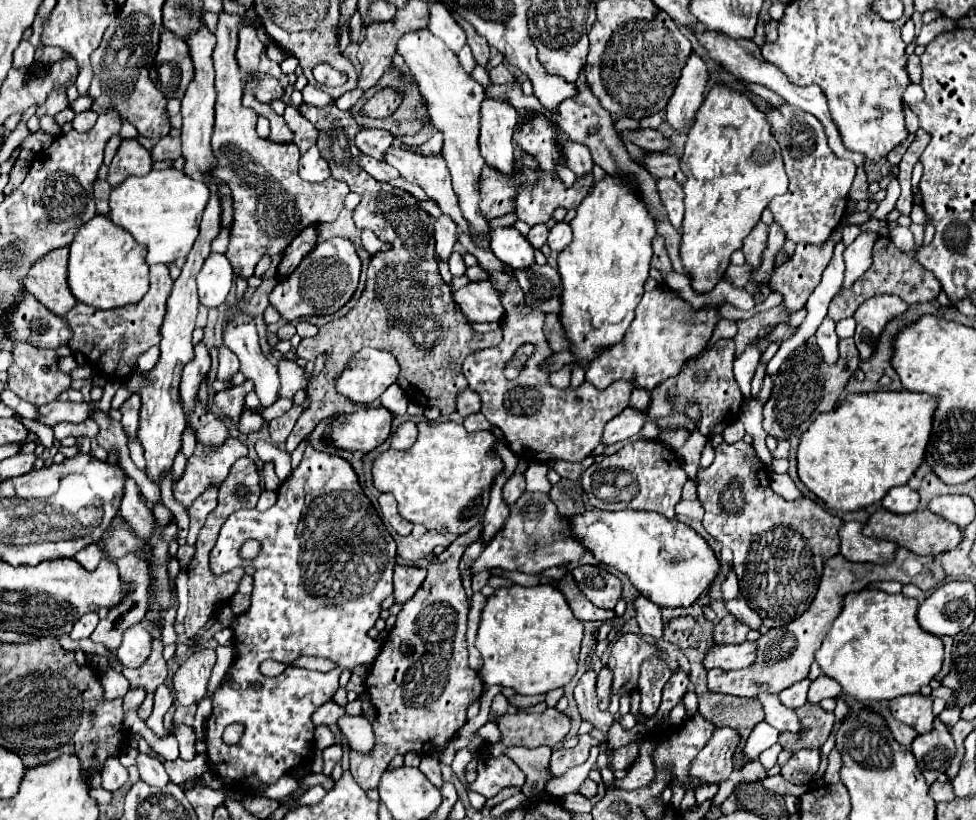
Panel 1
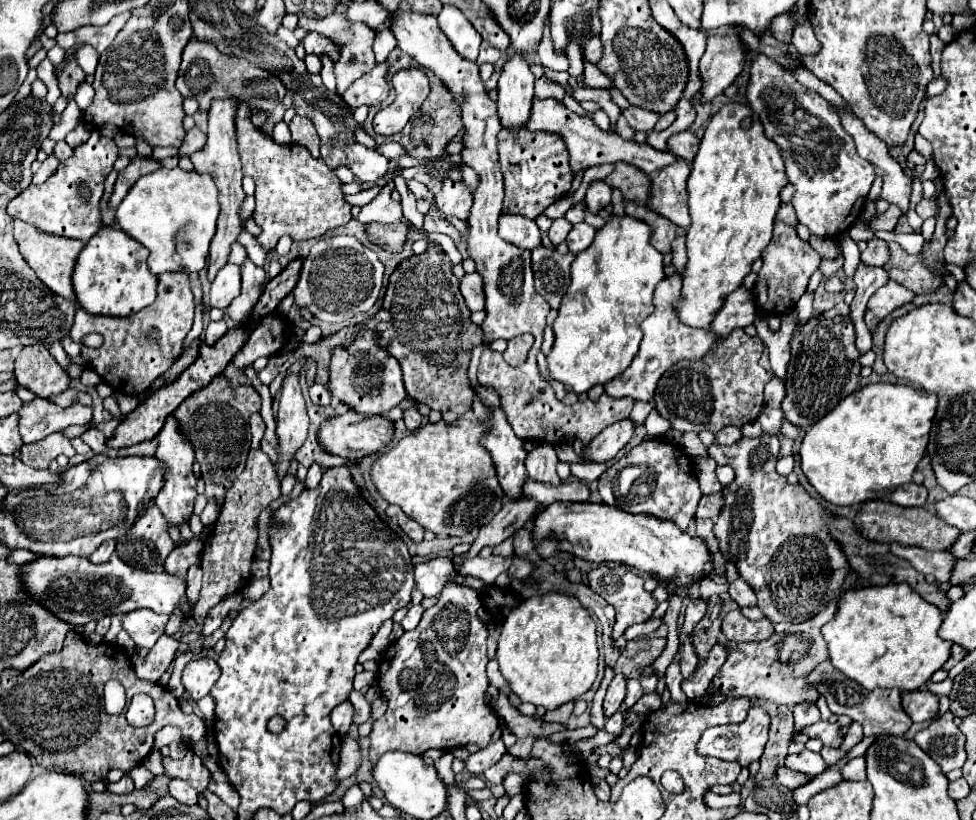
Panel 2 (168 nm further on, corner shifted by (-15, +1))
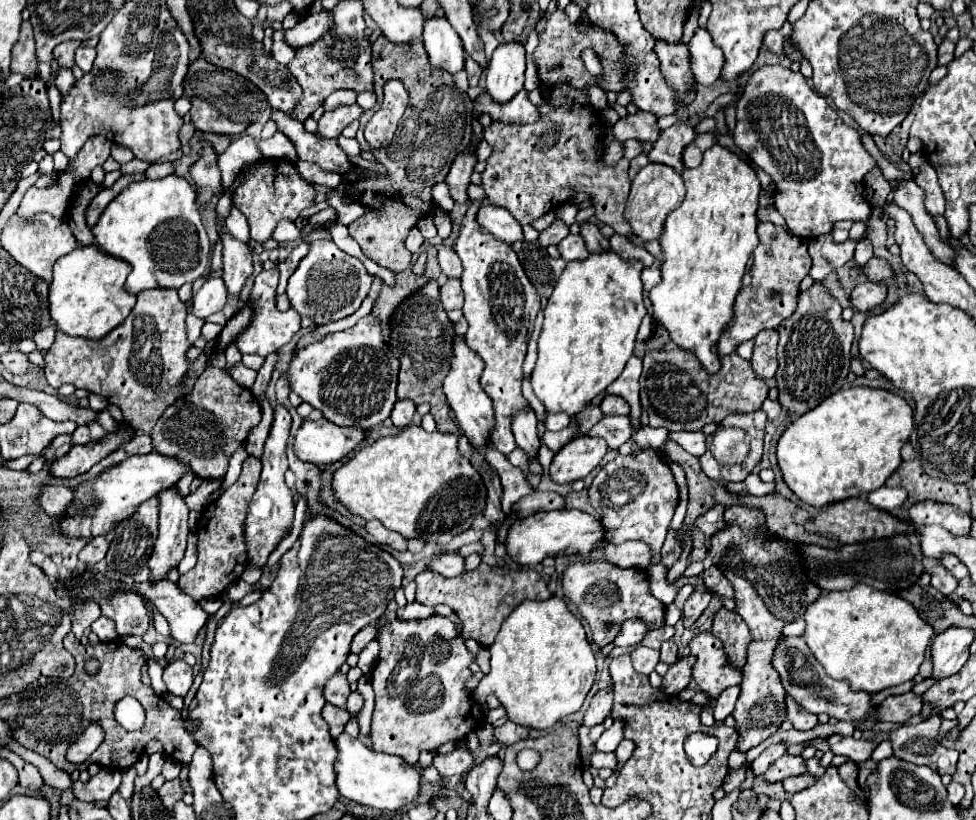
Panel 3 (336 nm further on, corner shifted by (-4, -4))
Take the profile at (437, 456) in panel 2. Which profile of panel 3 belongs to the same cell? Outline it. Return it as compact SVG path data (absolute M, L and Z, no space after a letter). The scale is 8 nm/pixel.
M407 426L407 428L403 428L403 430L401 430L399 434L395 434L395 436L379 438L379 440L375 440L371 446L361 448L351 460L347 460L341 468L335 470L333 482L331 482L331 490L333 490L333 496L335 496L353 516L359 516L359 518L363 518L363 520L373 520L373 518L375 518L375 520L379 520L385 528L389 528L389 530L393 530L393 532L399 532L399 534L405 536L405 538L421 538L421 540L425 540L425 542L437 540L437 536L441 536L441 534L451 534L451 536L455 536L455 534L461 534L461 532L469 530L473 518L475 518L479 512L483 512L483 508L485 508L485 498L487 498L485 486L483 486L483 480L481 480L479 472L477 472L477 470L471 466L471 462L465 460L465 458L459 454L459 450L457 450L457 436L453 436L453 434L441 434L441 432L431 432L431 434L429 434L429 432L425 432L421 426Z

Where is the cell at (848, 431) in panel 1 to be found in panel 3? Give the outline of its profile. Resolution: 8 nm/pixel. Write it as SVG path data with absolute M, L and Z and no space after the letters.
M855 386L839 390L817 408L793 420L777 442L777 462L785 484L809 506L829 506L837 500L867 496L885 512L895 512L905 502L905 488L887 488L885 480L901 464L901 446L913 430L913 410L891 390Z

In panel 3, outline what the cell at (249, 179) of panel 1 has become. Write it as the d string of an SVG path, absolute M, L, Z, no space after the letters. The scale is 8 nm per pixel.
M265 160L257 164L257 168L249 170L245 176L245 184L235 188L233 194L233 204L247 216L249 226L251 226L251 238L255 242L267 242L281 218L297 220L301 210L309 208L313 204L315 190L313 184L305 182L295 166L289 162L279 162L279 160Z

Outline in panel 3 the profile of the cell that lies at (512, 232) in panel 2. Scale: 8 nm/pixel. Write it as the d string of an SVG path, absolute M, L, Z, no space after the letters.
M481 204L477 212L477 222L485 230L489 230L497 240L505 240L507 244L523 240L521 224L505 208L499 208L493 204Z

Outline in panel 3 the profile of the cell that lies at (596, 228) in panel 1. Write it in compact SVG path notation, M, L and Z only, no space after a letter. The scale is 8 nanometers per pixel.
M613 250L601 256L567 264L545 306L545 322L539 336L539 358L531 374L535 396L549 414L565 412L571 418L619 378L635 348L635 336L643 316L641 284L643 264L621 260Z

